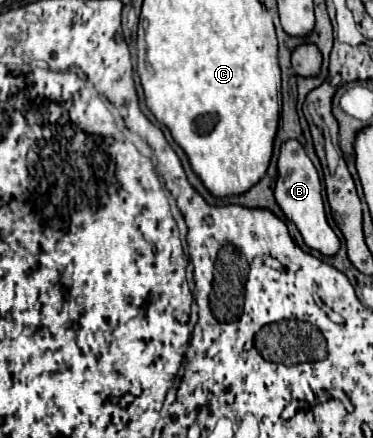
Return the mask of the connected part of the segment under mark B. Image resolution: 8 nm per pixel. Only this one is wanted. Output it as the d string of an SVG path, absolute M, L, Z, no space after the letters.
M296 139L286 141L280 147L280 157L278 157L278 181L276 181L276 189L274 189L276 203L284 211L286 219L292 221L298 227L306 247L310 247L314 251L320 251L322 255L334 257L338 253L338 249L340 249L340 239L338 239L338 235L332 231L332 227L326 221L326 213L324 213L324 203L322 203L322 193L320 191L322 191L322 187L320 187L318 171L312 165L310 157L306 155L304 147Z

